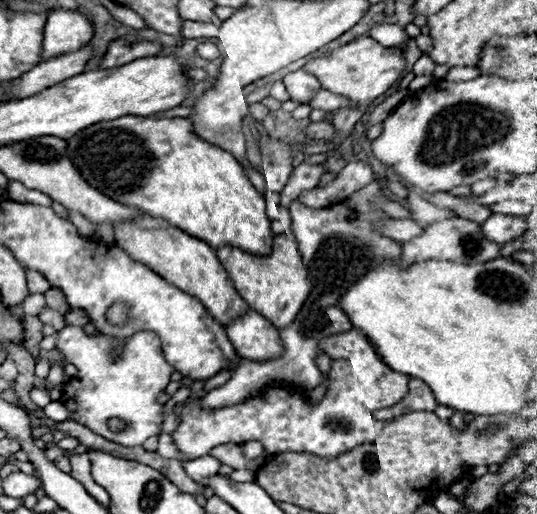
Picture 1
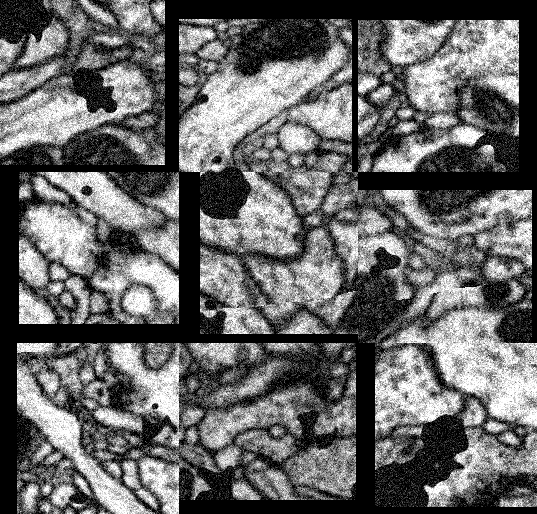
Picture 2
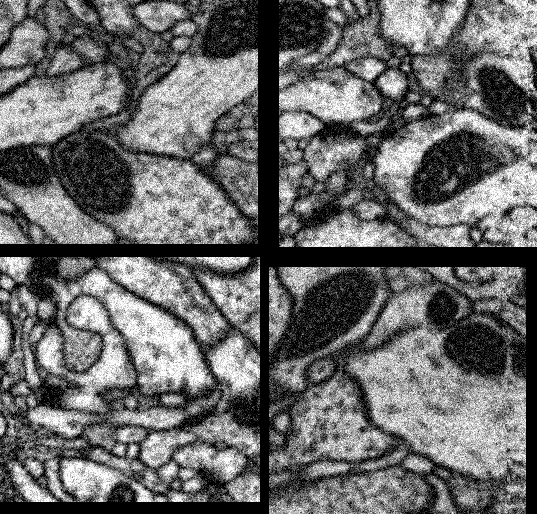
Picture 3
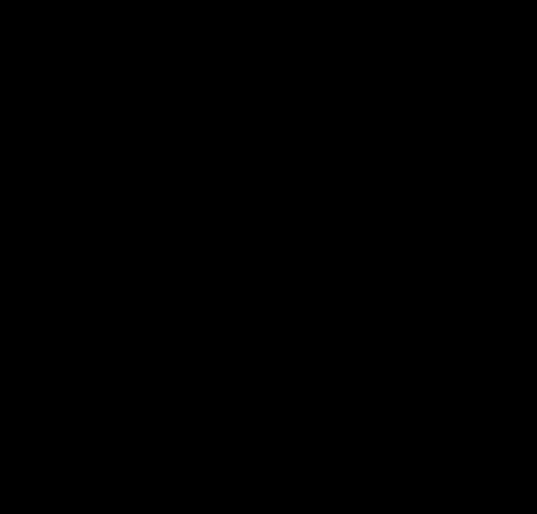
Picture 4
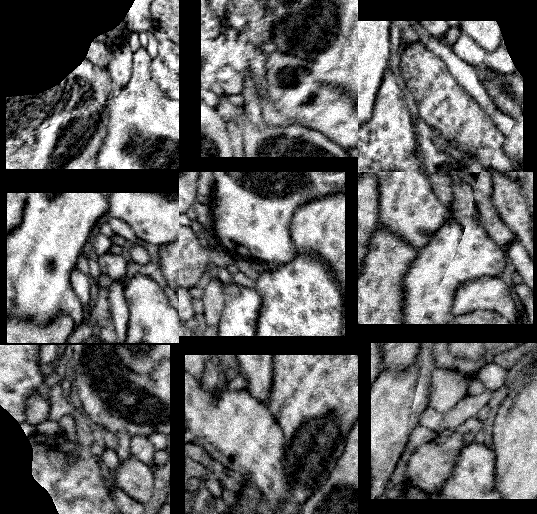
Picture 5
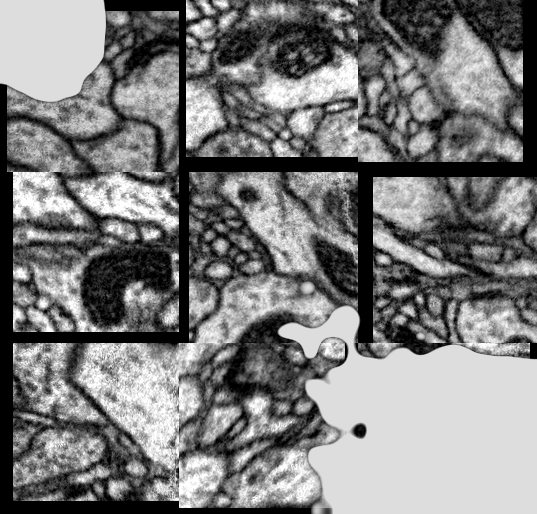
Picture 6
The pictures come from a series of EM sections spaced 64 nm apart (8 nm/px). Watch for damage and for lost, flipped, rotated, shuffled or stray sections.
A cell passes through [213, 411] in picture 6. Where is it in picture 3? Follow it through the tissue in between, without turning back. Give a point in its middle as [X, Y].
[65, 61]

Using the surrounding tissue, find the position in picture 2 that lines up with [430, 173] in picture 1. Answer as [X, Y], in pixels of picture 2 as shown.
[435, 217]

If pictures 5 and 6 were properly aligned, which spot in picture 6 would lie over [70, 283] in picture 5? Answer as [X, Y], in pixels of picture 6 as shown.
[225, 202]

